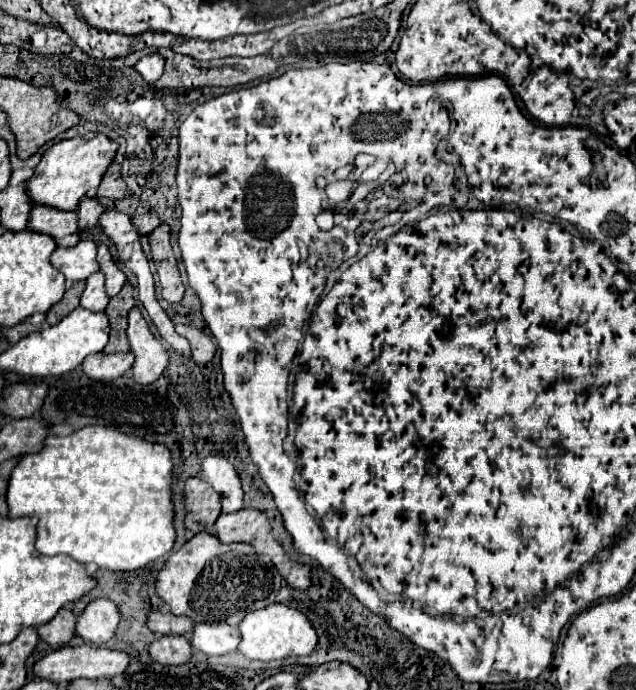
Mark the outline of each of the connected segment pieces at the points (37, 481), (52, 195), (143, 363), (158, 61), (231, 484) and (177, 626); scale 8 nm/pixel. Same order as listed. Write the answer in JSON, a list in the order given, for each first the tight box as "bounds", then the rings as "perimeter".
[{"bounds":[8,425,174,571],"perimeter":[[[90,425],[72,435],[48,435],[38,453],[20,457],[8,481],[8,517],[36,519],[36,551],[68,555],[78,563],[96,563],[108,571],[134,571],[162,557],[174,545],[174,507],[170,501],[172,459],[164,445],[124,435],[114,427]]]},{"bounds":[26,133,118,211],"perimeter":[[[88,133],[86,137],[64,139],[46,149],[34,175],[26,181],[26,193],[34,205],[48,205],[60,211],[74,211],[80,199],[100,185],[106,167],[112,163],[118,145],[106,135]]]},{"bounds":[128,307,168,385],"perimeter":[[[134,307],[128,313],[128,343],[130,353],[134,353],[134,365],[132,365],[132,377],[140,385],[148,385],[156,381],[164,367],[168,365],[168,353],[164,345],[152,335],[148,323],[144,321],[142,313]]]},{"bounds":[134,53,164,85],"perimeter":[[[150,53],[150,55],[144,55],[136,67],[134,67],[148,85],[154,85],[162,73],[164,73],[164,57],[160,53]]]},{"bounds":[202,457,242,513],"perimeter":[[[206,457],[202,461],[202,477],[220,495],[222,513],[242,509],[242,487],[236,469],[222,457]]]},{"bounds":[148,611,192,635],"perimeter":[[[152,611],[148,615],[148,629],[156,635],[186,635],[192,633],[192,621],[188,617],[176,617],[172,613]]]}]

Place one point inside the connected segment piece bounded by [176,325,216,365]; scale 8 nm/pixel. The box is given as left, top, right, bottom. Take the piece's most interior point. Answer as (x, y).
(203, 349)

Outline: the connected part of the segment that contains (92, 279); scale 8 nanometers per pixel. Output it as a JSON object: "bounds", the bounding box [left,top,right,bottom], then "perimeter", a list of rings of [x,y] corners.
{"bounds":[80,273,110,311],"perimeter":[[[94,273],[86,279],[86,289],[80,299],[80,307],[88,311],[104,311],[108,305],[110,297],[104,293],[104,277],[102,273]]]}

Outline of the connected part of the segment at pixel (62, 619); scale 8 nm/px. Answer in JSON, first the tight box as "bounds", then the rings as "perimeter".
{"bounds":[38,607,76,647],"perimeter":[[[62,607],[54,619],[38,627],[38,637],[52,647],[62,647],[74,637],[74,625],[76,625],[76,617],[72,609]]]}

